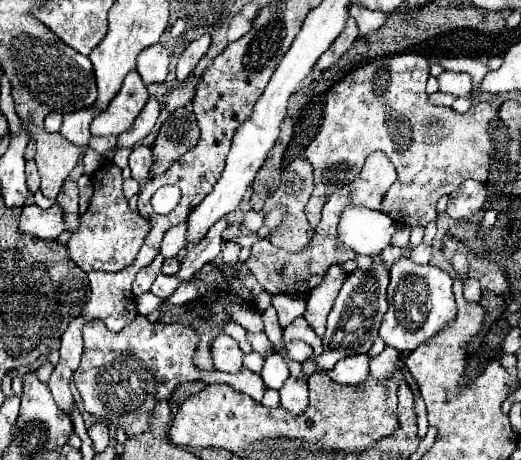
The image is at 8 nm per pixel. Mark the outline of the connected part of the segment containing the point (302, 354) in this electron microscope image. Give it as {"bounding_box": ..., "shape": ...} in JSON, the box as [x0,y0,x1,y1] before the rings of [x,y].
{"bounding_box":[283,341,311,363],"shape":[[[283,341],[283,349],[289,359],[299,361],[299,363],[303,363],[311,355],[311,345],[303,341]]]}

